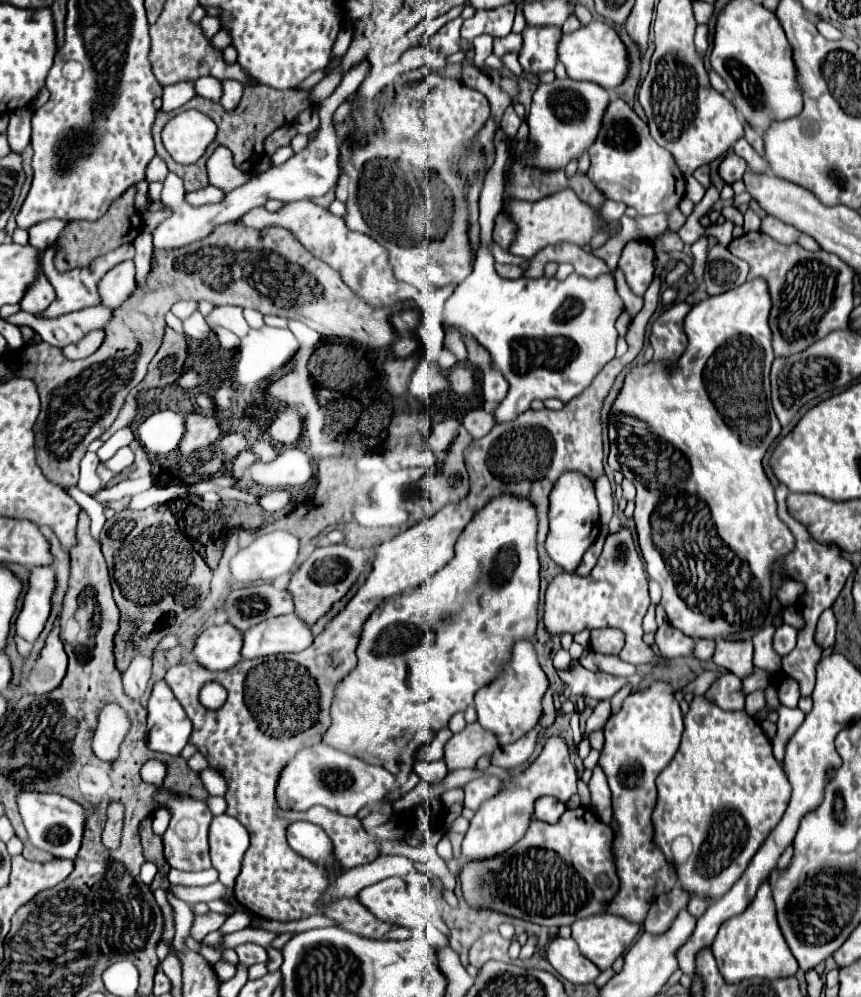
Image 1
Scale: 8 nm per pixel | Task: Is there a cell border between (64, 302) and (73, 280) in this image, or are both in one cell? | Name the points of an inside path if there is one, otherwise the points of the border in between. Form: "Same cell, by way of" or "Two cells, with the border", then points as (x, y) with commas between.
Same cell, by way of (67, 292)

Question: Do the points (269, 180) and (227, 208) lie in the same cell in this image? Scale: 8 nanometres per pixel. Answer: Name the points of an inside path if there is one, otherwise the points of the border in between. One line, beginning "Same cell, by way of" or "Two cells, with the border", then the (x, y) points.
Same cell, by way of (248, 199)

